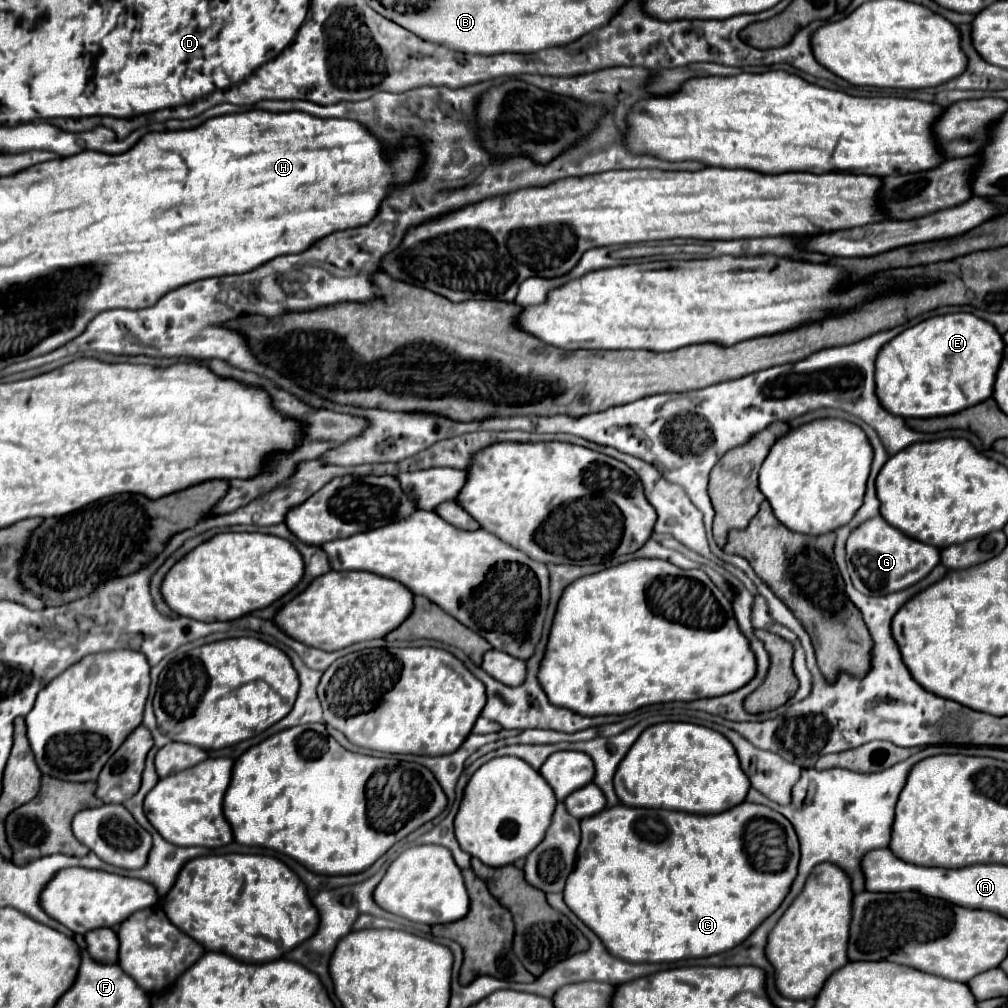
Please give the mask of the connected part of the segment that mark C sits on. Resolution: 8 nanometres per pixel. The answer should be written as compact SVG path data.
M742 802L722 814L710 814L710 816L676 812L676 810L630 808L624 804L616 804L612 808L604 808L600 814L594 814L592 818L582 820L582 840L578 846L576 866L566 880L564 902L604 942L604 946L608 946L608 952L614 954L616 958L622 958L622 956L644 958L644 960L624 958L628 962L676 962L676 960L686 960L686 958L702 958L702 956L712 956L712 954L734 948L744 938L748 938L780 906L780 902L790 890L792 880L796 878L798 860L800 860L800 848L798 848L798 838L792 824L782 814L762 804Z

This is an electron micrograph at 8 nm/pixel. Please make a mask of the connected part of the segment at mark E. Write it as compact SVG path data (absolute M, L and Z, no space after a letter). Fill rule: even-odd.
M958 312L928 318L880 350L876 358L878 398L888 412L904 418L948 416L976 406L994 392L1004 346L996 326L974 314Z

